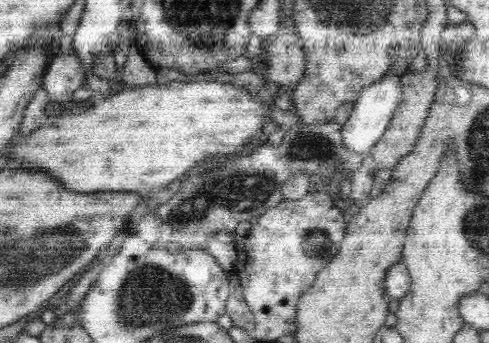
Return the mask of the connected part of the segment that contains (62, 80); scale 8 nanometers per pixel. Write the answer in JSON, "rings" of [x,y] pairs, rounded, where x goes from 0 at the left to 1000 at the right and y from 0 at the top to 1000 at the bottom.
{"rings":[[[147,149],[135,163],[117,157],[117,166],[98,190],[86,245],[100,286],[125,300],[125,294],[145,292],[149,271],[178,233],[178,216],[166,198],[162,169]]]}

